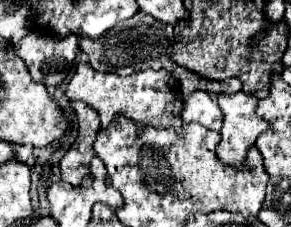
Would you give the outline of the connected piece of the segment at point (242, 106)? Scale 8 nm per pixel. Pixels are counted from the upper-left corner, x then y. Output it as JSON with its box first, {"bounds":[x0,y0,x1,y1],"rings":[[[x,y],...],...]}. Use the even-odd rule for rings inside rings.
{"bounds":[217,92,267,166],"rings":[[[245,92],[219,94],[219,108],[223,110],[223,128],[217,156],[227,166],[239,166],[245,162],[247,152],[267,130],[267,120],[255,114],[257,98]]]}

